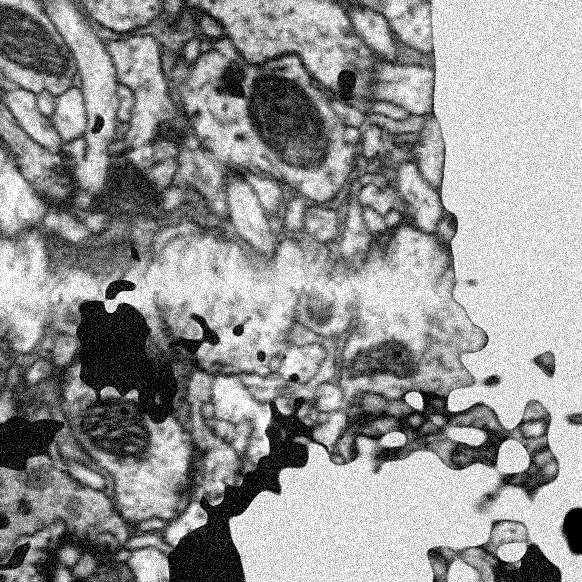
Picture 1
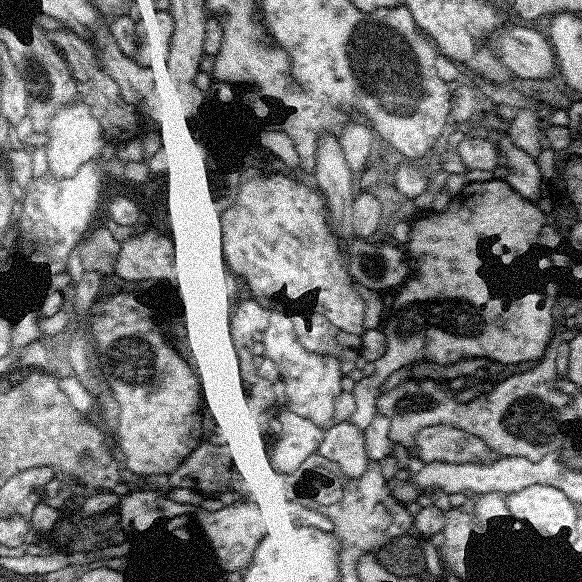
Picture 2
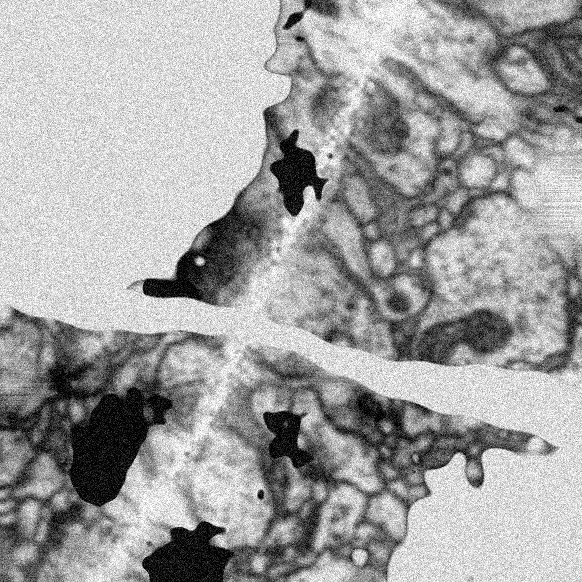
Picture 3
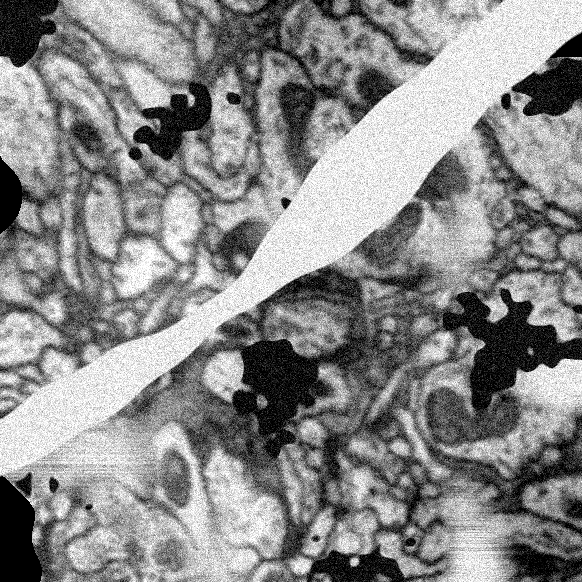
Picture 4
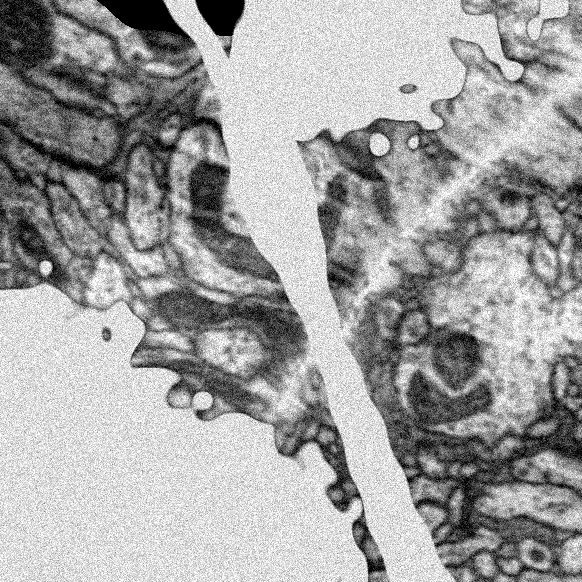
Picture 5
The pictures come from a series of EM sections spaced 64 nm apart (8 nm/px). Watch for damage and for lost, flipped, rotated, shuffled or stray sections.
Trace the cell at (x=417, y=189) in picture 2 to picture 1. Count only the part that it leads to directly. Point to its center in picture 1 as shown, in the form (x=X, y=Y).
(x=323, y=224)

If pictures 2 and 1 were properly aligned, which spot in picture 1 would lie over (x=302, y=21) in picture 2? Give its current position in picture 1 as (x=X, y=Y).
(x=204, y=80)

